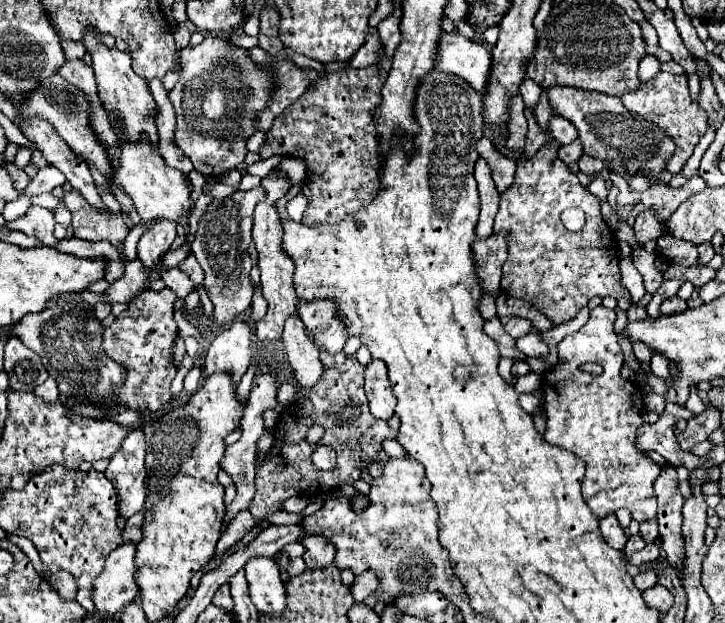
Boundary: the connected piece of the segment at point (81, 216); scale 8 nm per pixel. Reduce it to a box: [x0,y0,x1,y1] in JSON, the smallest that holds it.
[49,191,129,251]

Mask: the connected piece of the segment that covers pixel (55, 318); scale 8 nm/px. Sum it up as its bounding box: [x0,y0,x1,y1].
[9,293,125,403]

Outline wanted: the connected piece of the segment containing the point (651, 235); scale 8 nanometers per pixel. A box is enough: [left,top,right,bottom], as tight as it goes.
[635,209,665,247]

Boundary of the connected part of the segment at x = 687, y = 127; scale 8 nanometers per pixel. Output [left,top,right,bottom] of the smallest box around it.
[621,71,707,173]

